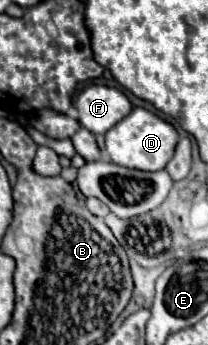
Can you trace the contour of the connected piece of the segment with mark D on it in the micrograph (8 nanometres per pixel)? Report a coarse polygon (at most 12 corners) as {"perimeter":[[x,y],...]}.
{"perimeter":[[134,108],[106,132],[110,162],[146,172],[170,162],[176,128]]}

